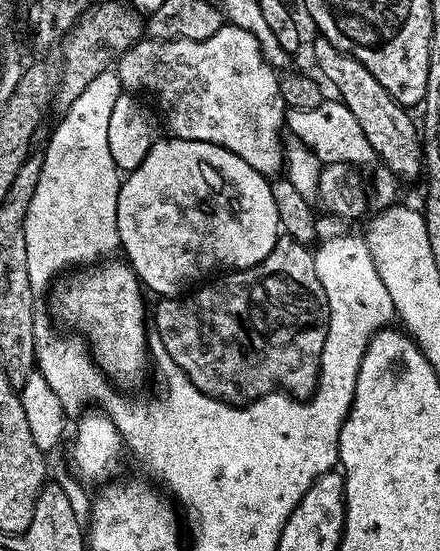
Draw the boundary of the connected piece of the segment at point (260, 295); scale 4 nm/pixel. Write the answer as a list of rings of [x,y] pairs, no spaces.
[[[278,236],[267,259],[224,275],[226,277],[210,280],[193,291],[198,293],[190,292],[180,299],[158,300],[153,323],[151,319],[152,328],[153,325],[157,328],[156,340],[163,343],[167,355],[171,355],[193,386],[208,397],[228,401],[231,405],[243,405],[278,391],[297,399],[304,398],[317,384],[327,328],[319,296],[321,285],[315,275],[310,246],[300,245],[294,237]]]

